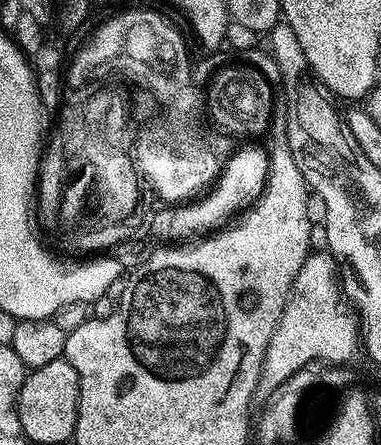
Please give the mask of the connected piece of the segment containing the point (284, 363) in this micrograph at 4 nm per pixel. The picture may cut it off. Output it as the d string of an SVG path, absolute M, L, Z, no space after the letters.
M311 252L304 259L290 288L284 311L276 323L276 331L272 331L272 339L262 364L260 389L263 394L273 394L279 387L285 386L294 373L316 363L312 361L350 363L358 349L360 353L360 321L354 318L353 311L342 302L337 281L339 266L329 252L321 252Z

